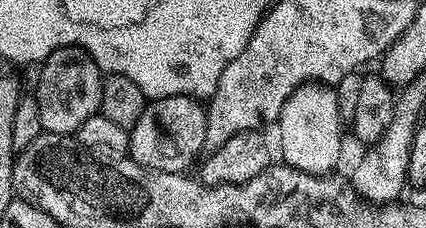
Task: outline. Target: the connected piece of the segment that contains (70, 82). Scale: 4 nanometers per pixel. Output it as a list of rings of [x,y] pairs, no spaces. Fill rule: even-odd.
[[[62,47],[49,53],[38,71],[39,84],[33,88],[33,94],[37,109],[41,109],[41,125],[46,134],[74,136],[89,117],[100,114],[105,75],[93,61],[90,51],[82,47]]]

